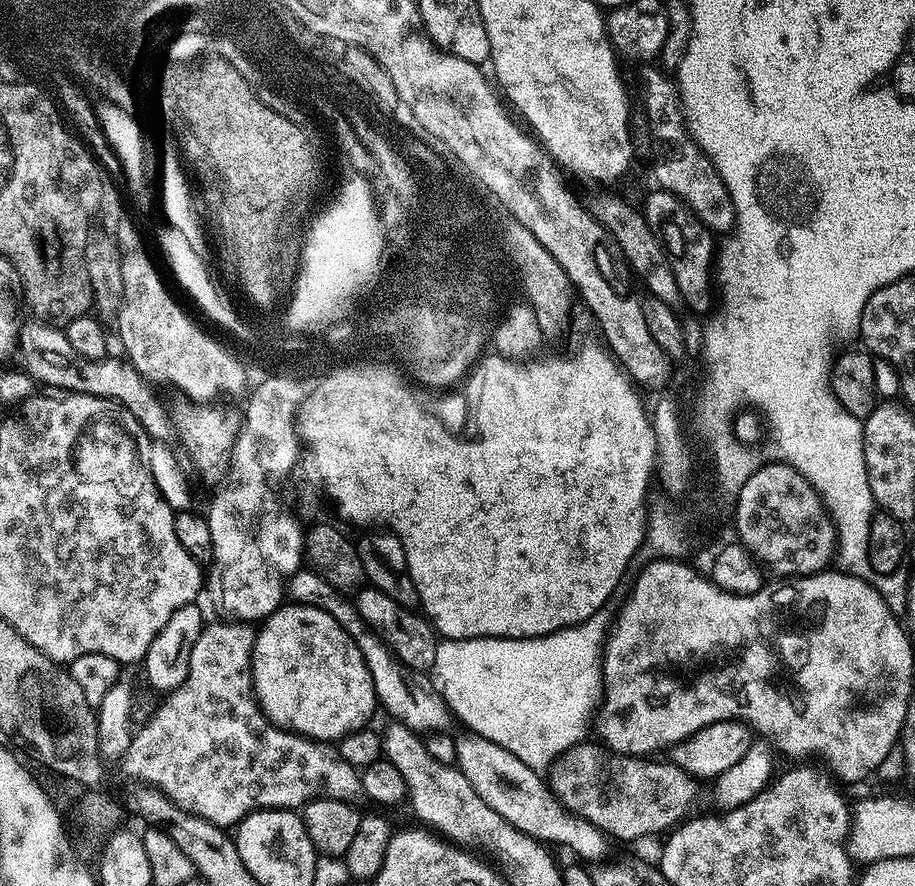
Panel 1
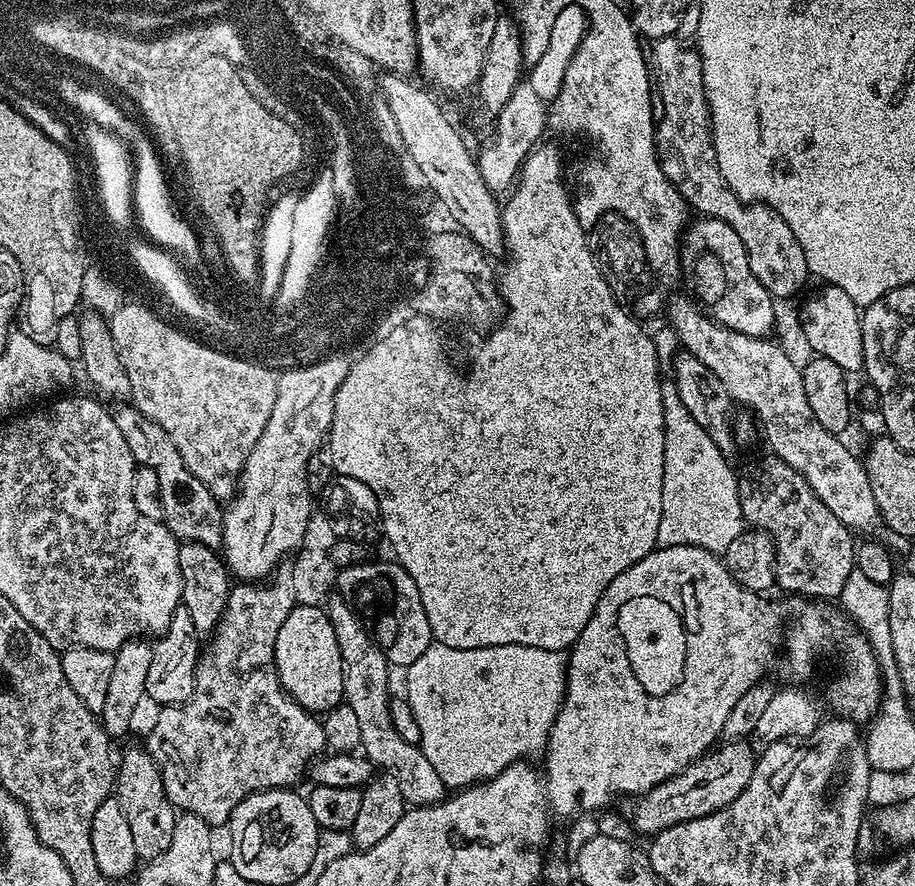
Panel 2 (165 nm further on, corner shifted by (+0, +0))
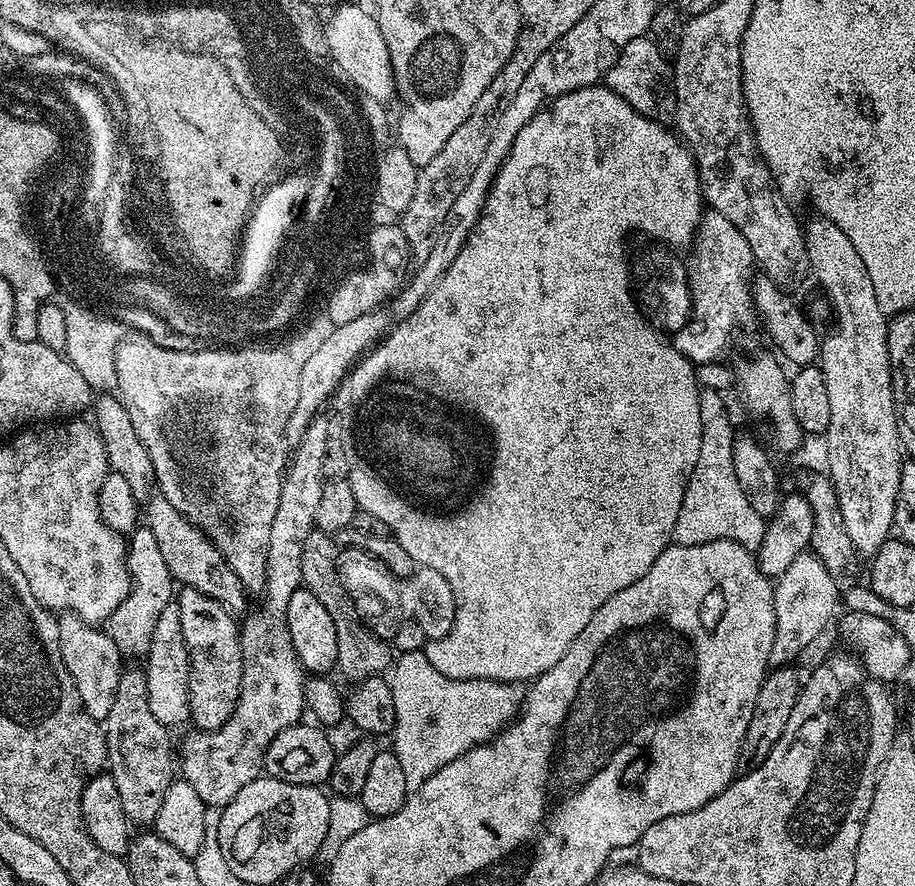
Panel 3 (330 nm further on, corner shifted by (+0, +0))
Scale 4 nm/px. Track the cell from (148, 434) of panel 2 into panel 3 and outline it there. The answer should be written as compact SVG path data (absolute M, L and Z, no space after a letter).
M153 495L147 501L146 526L154 534L154 542L158 542L158 550L162 550L162 559L165 560L173 581L222 602L222 606L226 606L234 614L245 611L243 608L247 606L249 597L238 574L230 570L226 558L218 550L218 546L214 546L212 539L187 516L183 516L163 495Z

